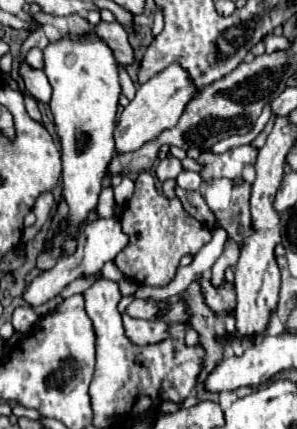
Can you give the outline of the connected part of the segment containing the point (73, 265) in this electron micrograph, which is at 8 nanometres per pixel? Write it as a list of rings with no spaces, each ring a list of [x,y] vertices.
[[[110,217],[110,219],[98,219],[94,223],[88,223],[86,229],[84,229],[84,241],[80,237],[78,241],[78,247],[72,255],[66,255],[62,257],[50,271],[44,271],[42,275],[38,275],[30,285],[28,289],[24,291],[24,299],[26,303],[30,305],[42,305],[46,301],[50,301],[52,297],[56,297],[68,283],[72,283],[76,277],[82,277],[82,275],[88,275],[88,273],[98,273],[102,269],[104,263],[108,261],[114,261],[114,257],[128,245],[128,235],[124,235],[122,227],[120,227],[120,221],[116,217]]]

